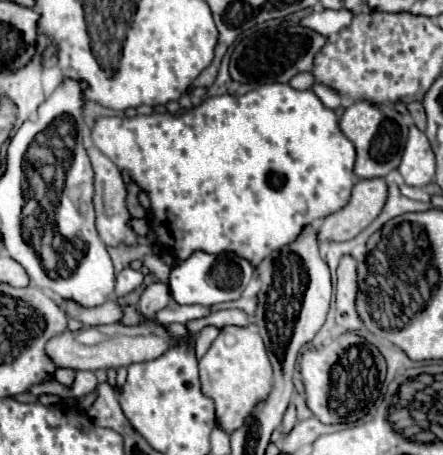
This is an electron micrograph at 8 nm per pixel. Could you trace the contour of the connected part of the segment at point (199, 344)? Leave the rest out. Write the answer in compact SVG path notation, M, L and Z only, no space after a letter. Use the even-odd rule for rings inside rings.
M208 327L208 333L200 333L200 337L194 339L194 349L196 349L196 357L198 357L198 359L208 351L210 343L212 343L216 337L218 337L218 329L216 329L216 327Z

